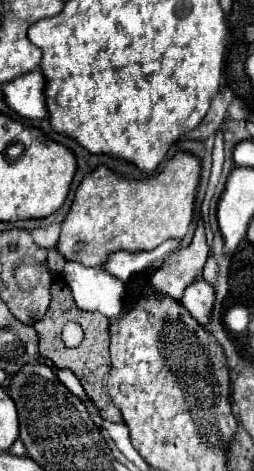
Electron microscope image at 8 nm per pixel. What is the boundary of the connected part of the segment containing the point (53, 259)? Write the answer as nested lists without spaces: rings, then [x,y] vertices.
[[[50,251],[48,253],[48,269],[52,273],[60,273],[64,269],[64,265],[66,265],[66,261],[64,261],[64,257],[58,251]]]

